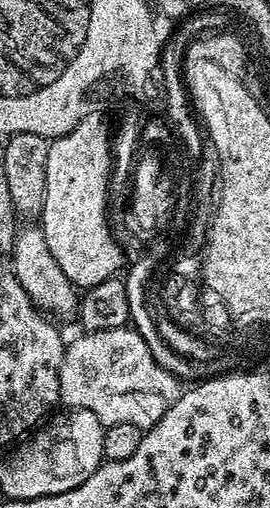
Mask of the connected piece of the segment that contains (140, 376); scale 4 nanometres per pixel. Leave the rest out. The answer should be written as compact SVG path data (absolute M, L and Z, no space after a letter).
M122 326L116 330L92 330L90 332L80 333L80 338L75 338L66 343L63 351L63 360L61 362L61 372L59 373L59 400L64 407L67 408L81 408L87 409L89 412L93 412L94 416L97 416L99 421L103 422L105 427L112 426L113 424L137 424L145 432L150 430L151 427L157 424L157 420L161 420L161 416L165 416L167 409L178 400L181 393L180 379L175 377L171 372L166 371L165 368L161 368L161 365L157 364L149 348L146 347L145 340L134 328L128 328Z

